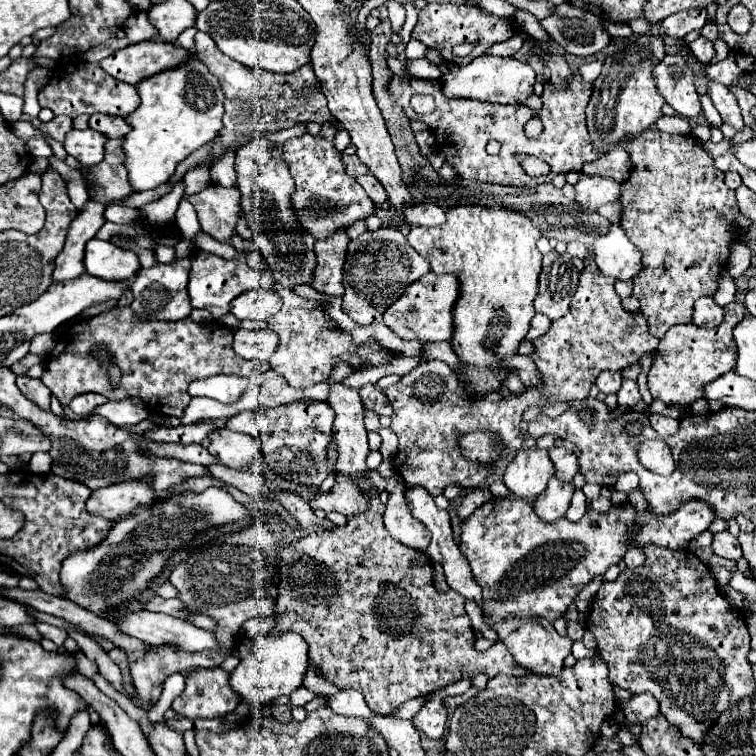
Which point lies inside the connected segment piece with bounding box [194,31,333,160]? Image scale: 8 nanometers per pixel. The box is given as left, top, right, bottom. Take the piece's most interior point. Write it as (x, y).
(257, 102)

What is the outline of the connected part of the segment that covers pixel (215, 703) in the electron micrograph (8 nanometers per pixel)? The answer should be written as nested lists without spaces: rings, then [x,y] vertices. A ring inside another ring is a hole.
[[[221,668],[193,670],[187,676],[187,686],[179,698],[173,700],[171,710],[181,718],[221,718],[233,712],[239,696],[227,686],[229,674]]]

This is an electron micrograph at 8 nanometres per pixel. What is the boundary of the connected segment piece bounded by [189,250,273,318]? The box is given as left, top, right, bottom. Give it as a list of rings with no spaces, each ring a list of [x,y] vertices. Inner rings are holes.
[[[195,250],[193,252],[193,266],[189,274],[189,296],[191,296],[191,306],[193,308],[205,308],[209,310],[215,318],[221,318],[223,314],[229,312],[229,302],[237,298],[239,294],[253,290],[253,288],[263,288],[263,282],[267,284],[265,288],[271,288],[273,280],[271,274],[265,270],[255,270],[247,264],[247,254],[241,252],[239,258],[235,260],[223,260],[221,256]]]

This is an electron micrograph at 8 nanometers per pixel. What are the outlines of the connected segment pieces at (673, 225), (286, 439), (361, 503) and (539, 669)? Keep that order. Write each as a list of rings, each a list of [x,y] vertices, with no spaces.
[[[647,130],[631,142],[625,142],[623,148],[631,154],[633,170],[621,190],[621,226],[631,244],[643,254],[643,268],[633,278],[633,296],[641,302],[641,314],[647,318],[649,332],[661,340],[671,326],[693,322],[693,304],[697,298],[715,294],[717,278],[729,256],[729,242],[735,238],[733,226],[745,230],[747,220],[737,208],[735,192],[725,186],[723,172],[715,170],[713,158],[695,142],[695,138]]]
[[[295,400],[275,408],[245,410],[235,414],[227,428],[251,434],[261,444],[261,456],[267,466],[285,480],[325,480],[331,466],[325,462],[325,450],[331,440],[335,412],[327,402]]]
[[[345,480],[345,482],[337,482],[333,490],[327,494],[321,490],[311,494],[309,506],[313,510],[321,508],[325,512],[341,512],[345,516],[351,516],[361,510],[367,510],[367,498],[363,498],[361,490],[355,484]]]
[[[517,618],[515,622],[503,622],[503,626],[493,626],[493,630],[499,634],[501,642],[509,648],[519,666],[525,666],[533,674],[559,674],[563,670],[563,660],[571,654],[573,648],[573,640],[569,636],[561,636],[551,624],[545,626],[541,618],[529,618],[527,622]]]

